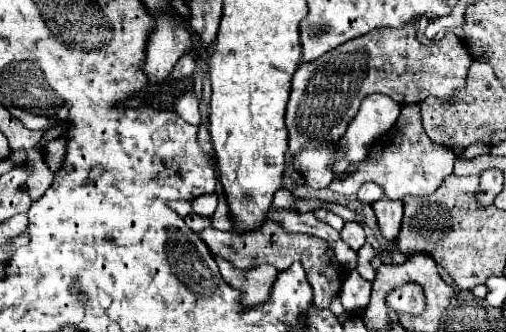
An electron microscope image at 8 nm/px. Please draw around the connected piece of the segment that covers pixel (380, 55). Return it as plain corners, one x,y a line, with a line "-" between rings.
419,18
403,28
371,30
297,68
285,114
291,154
341,138
367,94
381,92
389,94
399,104
415,104
427,96
449,98
455,90
465,86
471,60
459,38
455,34
445,34
441,40
427,46
417,40
417,22

